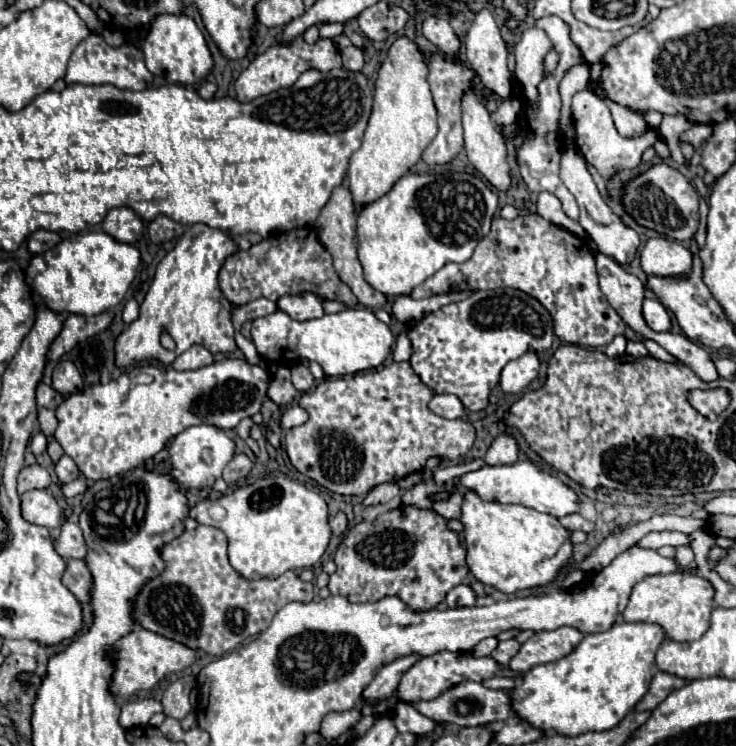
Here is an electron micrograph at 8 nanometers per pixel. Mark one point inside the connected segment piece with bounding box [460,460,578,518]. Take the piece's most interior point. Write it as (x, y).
(524, 483)

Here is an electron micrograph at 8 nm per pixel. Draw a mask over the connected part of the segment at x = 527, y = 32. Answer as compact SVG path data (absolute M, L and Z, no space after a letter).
M524 28L516 44L516 80L528 96L536 96L536 84L544 78L544 56L552 50L540 28Z

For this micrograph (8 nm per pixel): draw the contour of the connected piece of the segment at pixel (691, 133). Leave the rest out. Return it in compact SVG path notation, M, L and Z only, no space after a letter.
M694 124L690 130L680 134L680 142L688 142L694 146L694 150L698 150L704 144L704 140L708 140L710 136L712 136L712 126Z

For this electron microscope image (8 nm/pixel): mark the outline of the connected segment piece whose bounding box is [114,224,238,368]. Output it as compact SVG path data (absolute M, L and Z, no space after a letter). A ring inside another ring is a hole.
M192 224L184 236L178 240L172 252L168 252L154 274L154 280L140 304L138 318L128 324L114 342L114 364L118 368L136 366L140 362L158 360L162 364L172 364L176 356L186 352L192 344L206 346L212 354L226 354L236 350L234 342L234 326L232 326L232 308L228 300L224 300L216 276L224 256L228 252L236 252L234 240L222 232L214 230L206 224ZM168 332L174 342L176 350L170 352L162 348L160 334Z

